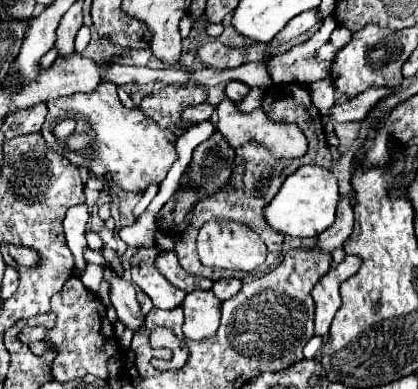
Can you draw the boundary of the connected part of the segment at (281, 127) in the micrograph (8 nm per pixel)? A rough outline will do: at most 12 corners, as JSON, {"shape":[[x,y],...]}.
{"shape":[[218,106],[218,132],[236,150],[246,142],[277,159],[300,158],[308,140],[296,124]]}

